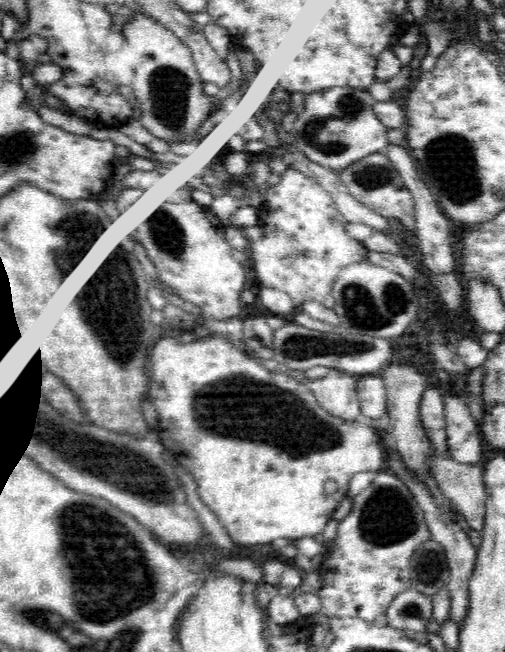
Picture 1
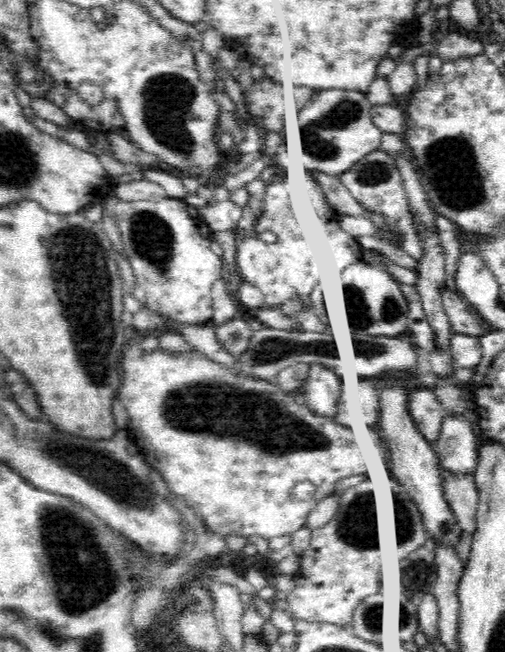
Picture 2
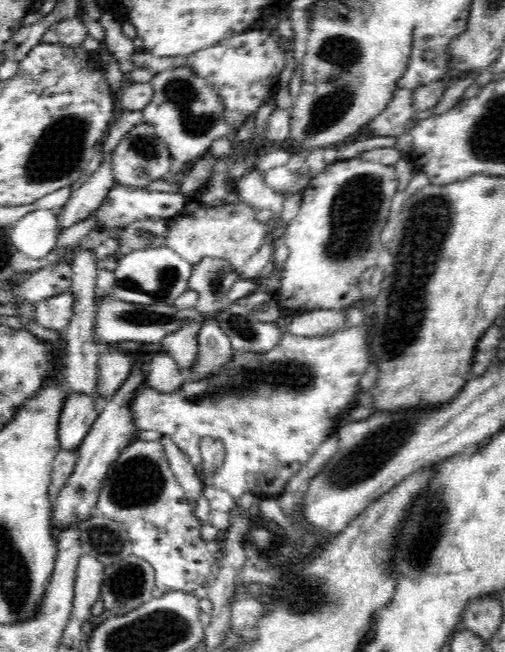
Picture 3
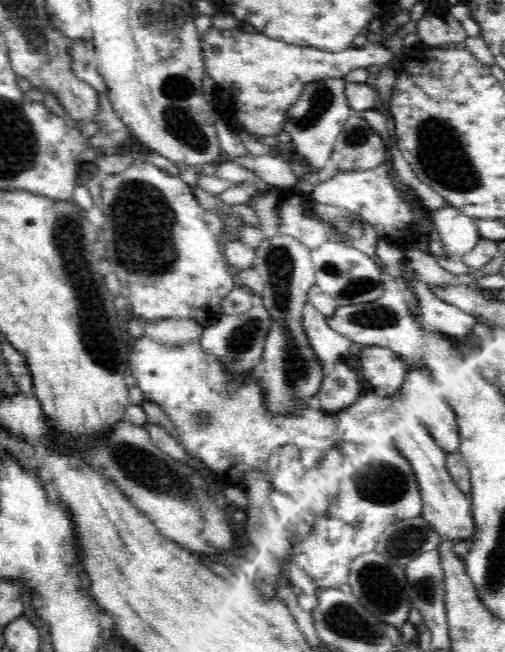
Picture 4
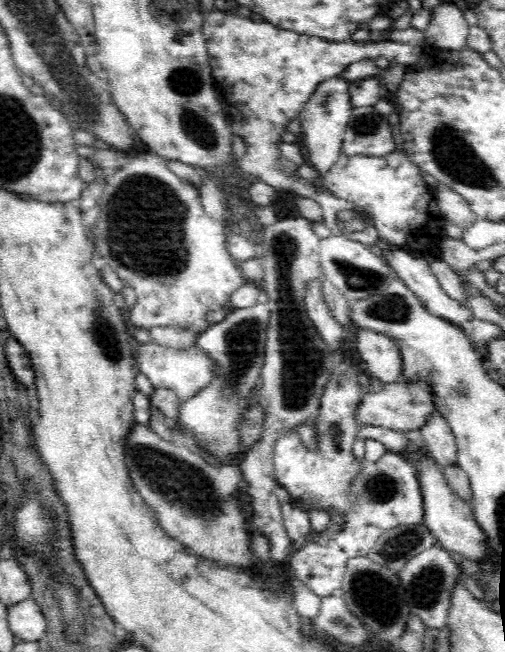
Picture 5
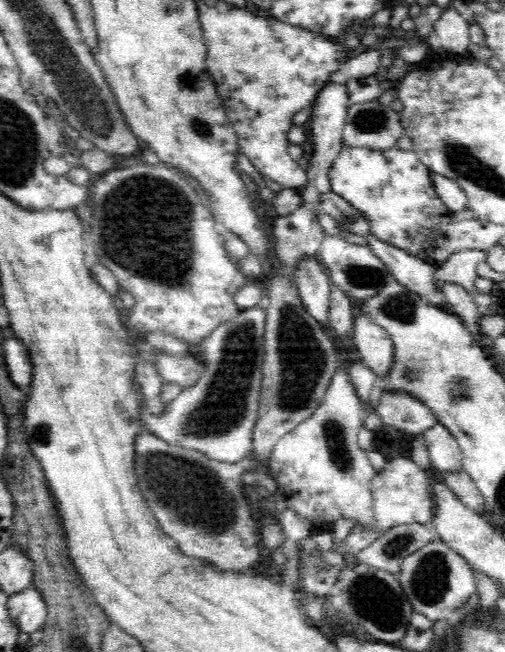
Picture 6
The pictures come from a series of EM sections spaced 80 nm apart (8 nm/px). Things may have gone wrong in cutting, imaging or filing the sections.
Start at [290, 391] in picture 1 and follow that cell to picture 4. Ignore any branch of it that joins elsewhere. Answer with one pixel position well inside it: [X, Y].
[184, 380]

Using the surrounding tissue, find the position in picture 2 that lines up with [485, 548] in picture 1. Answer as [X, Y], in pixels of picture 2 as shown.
[471, 554]

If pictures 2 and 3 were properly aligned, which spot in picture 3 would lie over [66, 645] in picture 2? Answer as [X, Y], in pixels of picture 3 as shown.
[432, 619]

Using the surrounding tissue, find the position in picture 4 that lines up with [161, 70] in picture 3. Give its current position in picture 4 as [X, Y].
[336, 71]

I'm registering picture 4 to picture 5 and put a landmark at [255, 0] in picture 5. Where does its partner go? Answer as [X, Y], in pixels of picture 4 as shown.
[250, 5]

